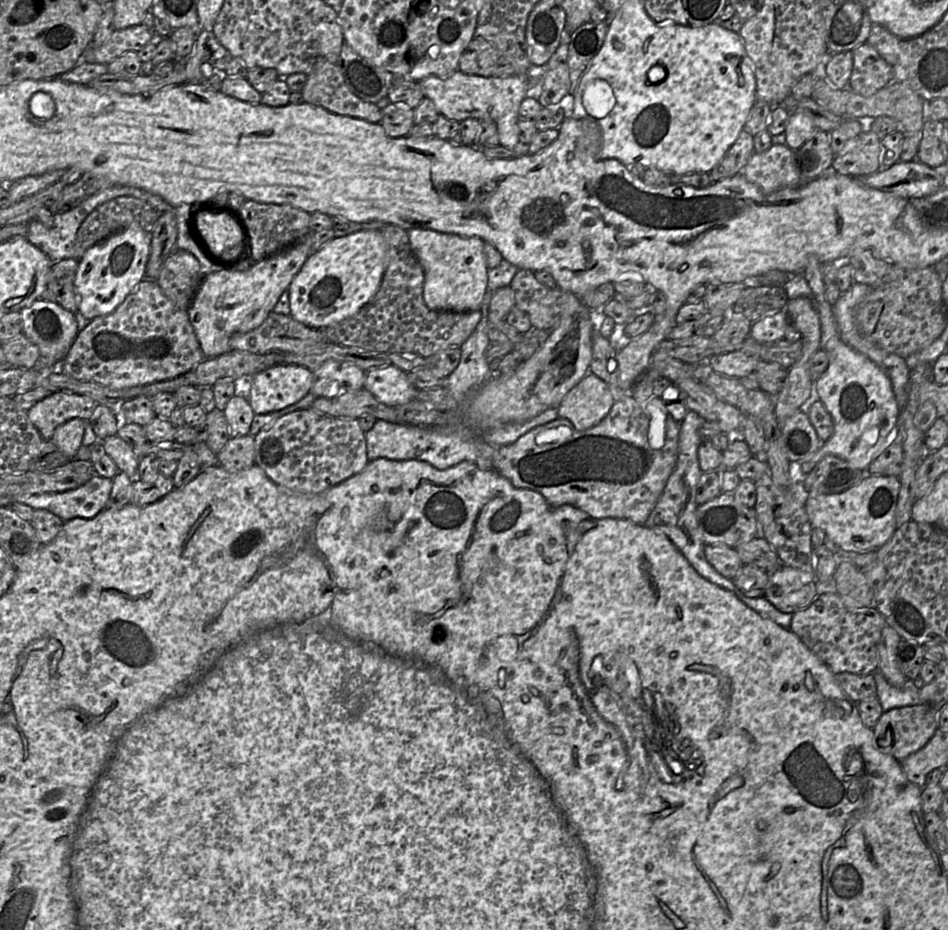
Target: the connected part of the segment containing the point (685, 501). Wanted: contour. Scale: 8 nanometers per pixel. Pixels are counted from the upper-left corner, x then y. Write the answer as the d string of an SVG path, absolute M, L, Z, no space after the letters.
M688 411L685 418L680 422L678 457L675 468L669 476L665 488L654 509L645 521L644 526L653 529L656 532L663 533L683 555L696 573L703 579L728 592L731 592L747 607L763 618L769 619L783 628L790 629L793 614L779 611L764 596L749 597L743 594L734 585L731 579L727 579L719 574L705 558L705 543L701 538L701 532L696 521L696 509L698 504L695 500L697 483L702 474L697 455L699 445L701 444L699 429L704 422L705 420L693 411Z

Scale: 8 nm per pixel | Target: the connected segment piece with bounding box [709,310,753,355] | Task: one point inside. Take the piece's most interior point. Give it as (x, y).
(736, 327)

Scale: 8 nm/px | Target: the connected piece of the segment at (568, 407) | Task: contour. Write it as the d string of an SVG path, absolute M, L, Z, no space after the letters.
M588 373L563 397L557 407L558 417L569 420L577 430L585 431L598 425L614 403L608 385Z

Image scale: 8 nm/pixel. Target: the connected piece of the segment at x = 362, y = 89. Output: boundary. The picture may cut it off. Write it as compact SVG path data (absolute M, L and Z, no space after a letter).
M346 42L341 47L338 65L348 88L363 101L376 104L388 95L392 74L360 56Z

